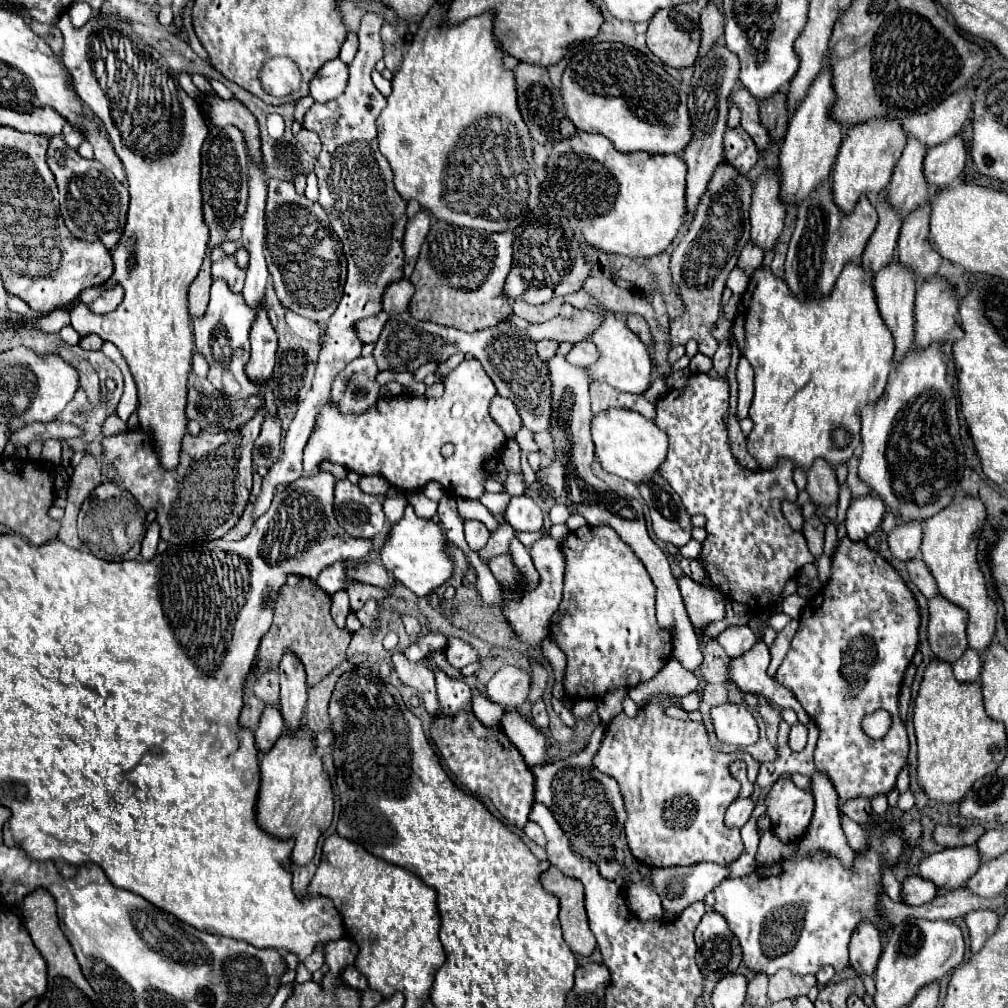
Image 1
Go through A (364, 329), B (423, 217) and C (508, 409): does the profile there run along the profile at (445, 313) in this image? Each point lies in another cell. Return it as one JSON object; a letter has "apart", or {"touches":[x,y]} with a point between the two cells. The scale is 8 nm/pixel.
{"A":"apart","B":{"touches":[420,249]},"C":"apart"}

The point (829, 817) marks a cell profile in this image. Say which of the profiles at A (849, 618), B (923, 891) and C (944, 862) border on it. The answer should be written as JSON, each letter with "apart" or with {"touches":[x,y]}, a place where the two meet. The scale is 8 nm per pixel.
{"A":{"touches":[831,781]},"B":"apart","C":"apart"}

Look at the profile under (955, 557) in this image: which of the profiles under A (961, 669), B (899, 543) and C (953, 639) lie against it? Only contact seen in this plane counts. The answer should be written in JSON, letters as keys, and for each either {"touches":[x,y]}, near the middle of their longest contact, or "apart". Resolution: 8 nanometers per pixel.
{"A":{"touches":[974,650]},"B":{"touches":[921,538]},"C":{"touches":[960,608]}}

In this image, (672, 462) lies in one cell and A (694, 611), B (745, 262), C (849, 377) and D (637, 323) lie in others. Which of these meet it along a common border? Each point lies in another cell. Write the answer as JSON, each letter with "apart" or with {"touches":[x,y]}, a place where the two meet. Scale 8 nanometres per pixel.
{"A":{"touches":[721,592]},"B":"apart","C":{"touches":[777,463]},"D":"apart"}

